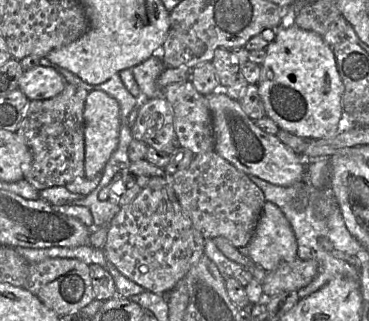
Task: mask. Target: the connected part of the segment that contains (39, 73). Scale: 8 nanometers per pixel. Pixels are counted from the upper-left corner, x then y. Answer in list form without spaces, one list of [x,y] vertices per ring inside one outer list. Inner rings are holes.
[[[37,65],[23,72],[18,89],[29,100],[45,100],[60,94],[66,83],[63,75],[53,68]]]

